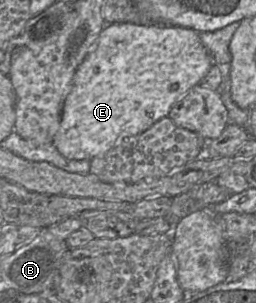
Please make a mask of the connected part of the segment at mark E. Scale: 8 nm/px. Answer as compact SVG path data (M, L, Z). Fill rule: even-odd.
M106 24L98 40L78 66L61 113L53 145L70 160L92 160L110 151L124 139L136 136L168 116L172 106L190 88L199 84L214 64L199 33L170 25Z

